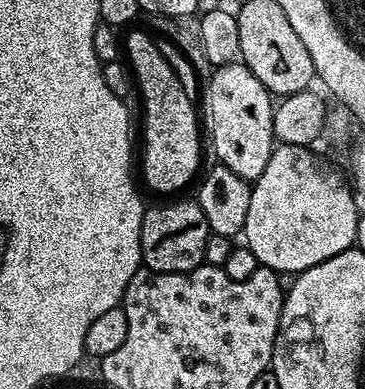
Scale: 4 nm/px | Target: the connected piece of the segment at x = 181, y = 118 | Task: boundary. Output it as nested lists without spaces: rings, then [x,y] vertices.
[[[133,31],[127,39],[125,36],[124,55],[136,91],[142,94],[142,135],[146,138],[142,147],[142,175],[154,191],[178,191],[188,186],[190,178],[198,171],[198,158],[202,155],[202,143],[198,140],[200,115],[194,112],[195,100],[184,93],[180,77],[176,77],[172,65],[164,61],[158,39],[142,31]]]

